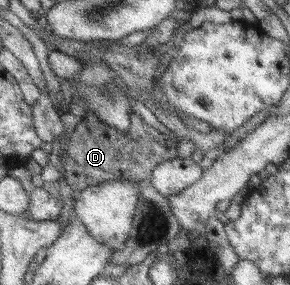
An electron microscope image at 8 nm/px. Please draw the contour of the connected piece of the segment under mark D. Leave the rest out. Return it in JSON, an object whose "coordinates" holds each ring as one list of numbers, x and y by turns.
{"coordinates":[[128,112,128,122,130,127,126,133,118,133,110,125,100,121,94,113,85,114,84,119,76,124,61,159,65,169,64,176,72,190,80,192,89,186,112,180,146,181,156,165,177,157,176,143,148,126,137,114]]}

